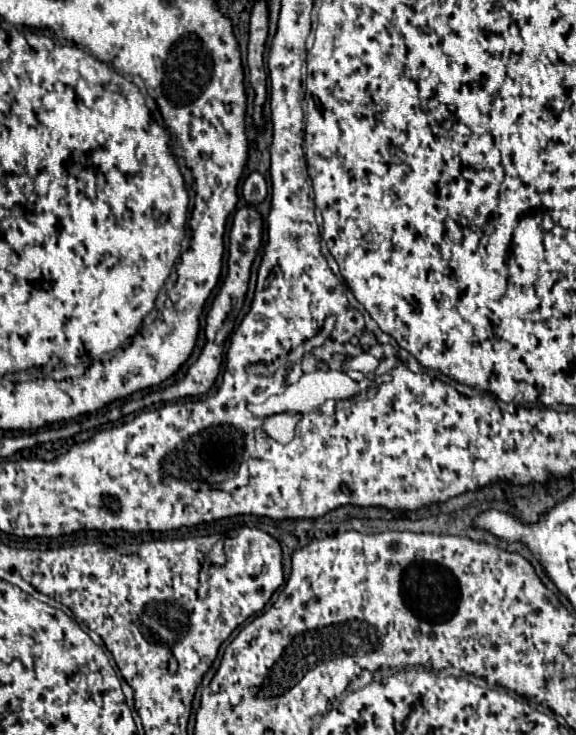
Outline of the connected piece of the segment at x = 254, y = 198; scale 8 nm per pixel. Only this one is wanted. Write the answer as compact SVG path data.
M251 173L245 183L243 183L243 197L249 205L257 205L265 199L267 195L267 185L265 179L259 173Z

